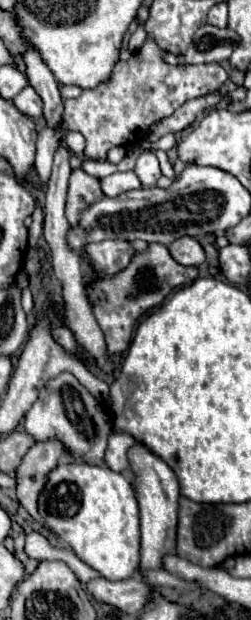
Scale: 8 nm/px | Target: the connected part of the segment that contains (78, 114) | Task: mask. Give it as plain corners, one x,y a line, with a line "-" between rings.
146,39
142,49
128,61
118,61
112,75
98,87
84,89
76,99
66,99
64,127
80,131
86,137
84,155
88,159
106,159
108,149
124,143
138,143
142,139
140,127
144,127
146,137
150,125
170,117
186,101
218,91
226,79
228,73
218,63
172,67
164,63
158,45
152,39

